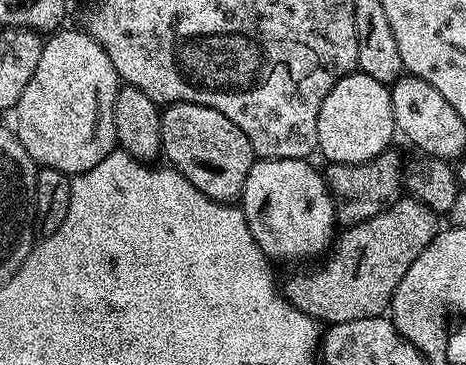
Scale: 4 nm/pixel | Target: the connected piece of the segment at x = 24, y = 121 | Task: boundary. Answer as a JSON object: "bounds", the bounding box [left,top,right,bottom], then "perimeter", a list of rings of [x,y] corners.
{"bounds":[16,29,120,176],"perimeter":[[[59,29],[43,42],[32,81],[20,97],[16,134],[38,167],[51,167],[68,176],[100,165],[116,147],[112,105],[120,80],[108,53],[85,30]]]}

